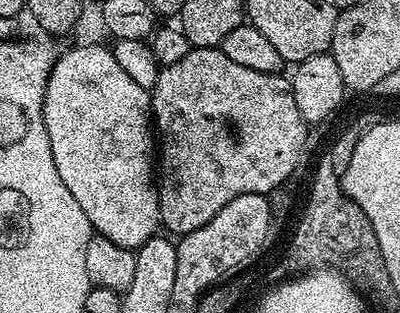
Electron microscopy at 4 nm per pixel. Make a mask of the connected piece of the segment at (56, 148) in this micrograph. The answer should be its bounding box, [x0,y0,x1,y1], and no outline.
[43,47,161,249]

